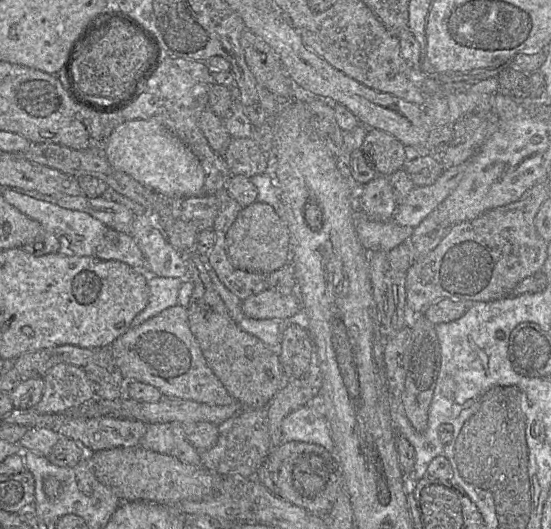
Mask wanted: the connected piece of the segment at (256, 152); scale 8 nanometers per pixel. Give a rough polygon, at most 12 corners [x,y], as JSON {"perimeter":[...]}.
{"perimeter":[[232,138],[222,157],[232,175],[269,173],[252,138]]}

